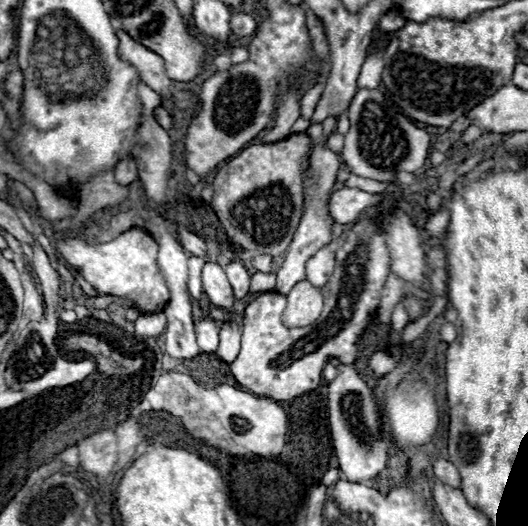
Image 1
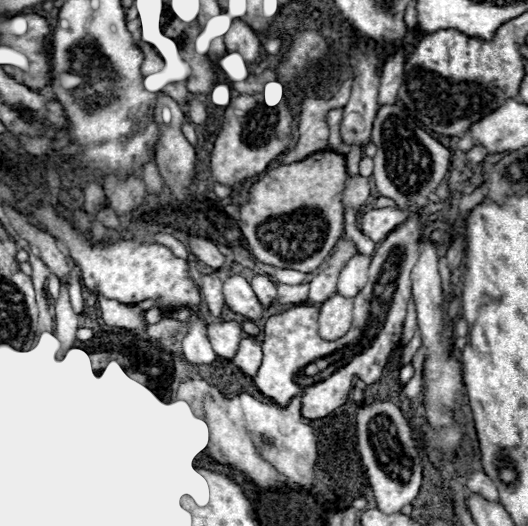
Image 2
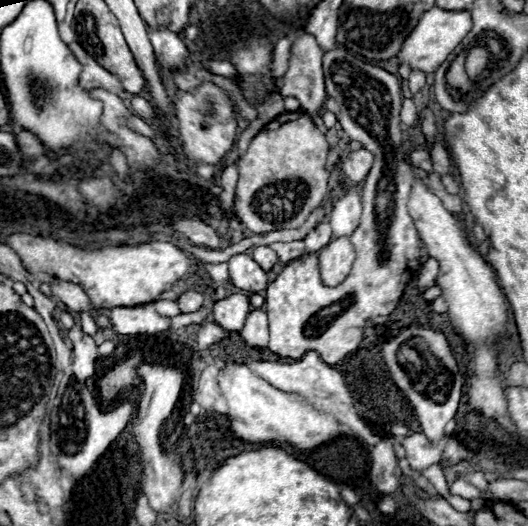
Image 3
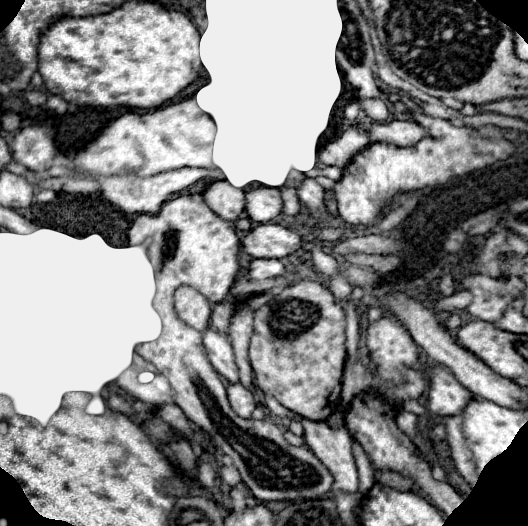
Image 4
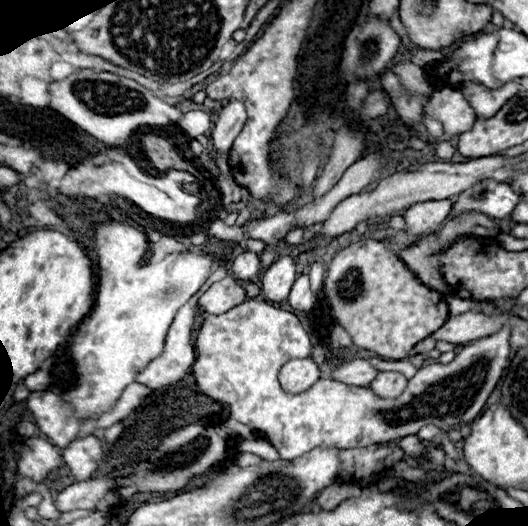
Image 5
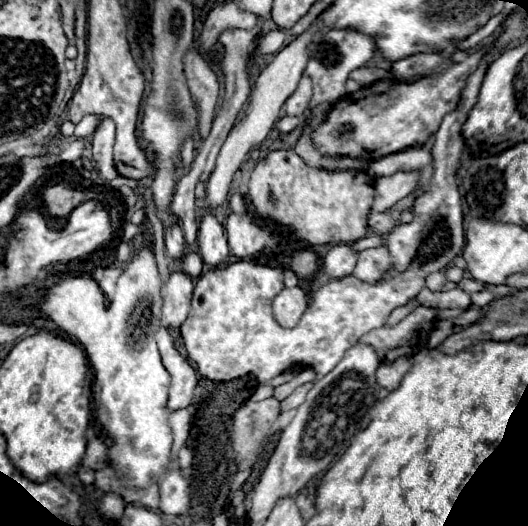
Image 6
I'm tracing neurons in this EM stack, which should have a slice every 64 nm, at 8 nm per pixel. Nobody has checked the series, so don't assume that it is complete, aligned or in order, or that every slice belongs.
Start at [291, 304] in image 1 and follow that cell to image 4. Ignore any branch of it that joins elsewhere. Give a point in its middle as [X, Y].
[193, 310]

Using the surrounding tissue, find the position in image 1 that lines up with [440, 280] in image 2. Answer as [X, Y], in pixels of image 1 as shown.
[425, 269]

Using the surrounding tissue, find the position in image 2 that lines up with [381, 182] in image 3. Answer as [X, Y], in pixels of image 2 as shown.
[395, 247]

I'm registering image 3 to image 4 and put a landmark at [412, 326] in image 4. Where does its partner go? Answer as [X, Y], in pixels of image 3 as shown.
[174, 129]

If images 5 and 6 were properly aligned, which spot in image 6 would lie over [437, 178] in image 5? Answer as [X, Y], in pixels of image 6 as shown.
[287, 67]

